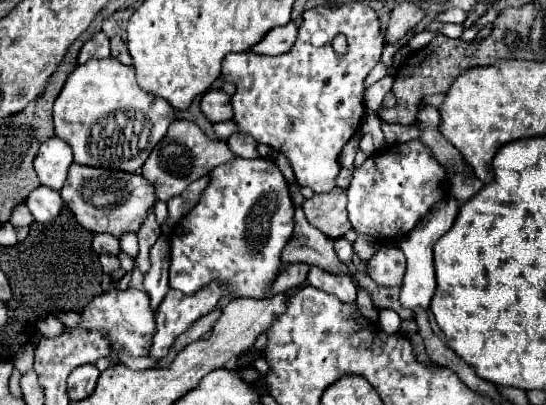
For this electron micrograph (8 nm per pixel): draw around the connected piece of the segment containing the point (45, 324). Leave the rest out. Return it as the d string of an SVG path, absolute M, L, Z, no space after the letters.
M47 316L47 318L39 318L37 320L37 330L45 338L55 338L55 336L59 336L63 332L63 324L55 316Z

